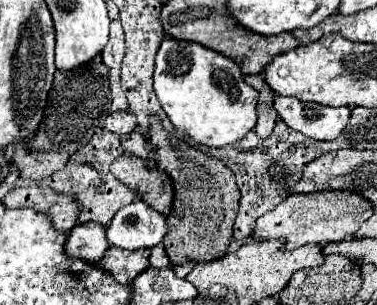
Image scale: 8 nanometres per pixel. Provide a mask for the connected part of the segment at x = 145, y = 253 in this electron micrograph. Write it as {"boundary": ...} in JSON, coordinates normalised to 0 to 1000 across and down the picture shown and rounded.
{"boundary":[[[294,807],[257,872],[289,892],[316,931],[332,931],[395,879],[395,833],[401,820],[321,820]]]}

